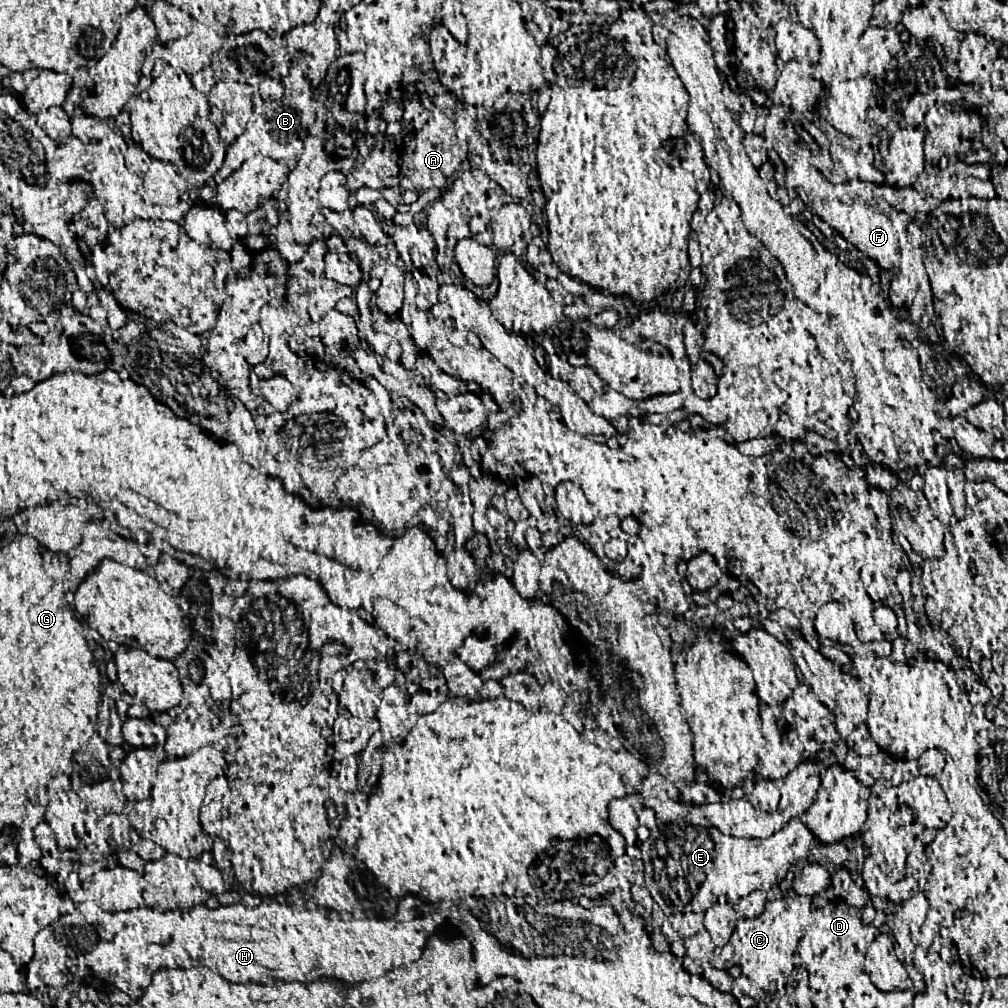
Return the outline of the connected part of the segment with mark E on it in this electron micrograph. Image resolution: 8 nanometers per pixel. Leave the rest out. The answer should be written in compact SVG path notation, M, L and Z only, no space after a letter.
M791 820L789 824L785 824L779 832L775 832L773 836L765 838L765 840L745 840L745 838L735 838L735 836L725 836L721 834L717 828L713 826L693 826L687 822L667 822L663 826L663 822L655 824L651 828L651 834L645 842L641 842L641 860L645 864L643 870L643 880L645 886L649 890L649 896L653 898L655 906L659 910L663 910L663 914L669 918L675 912L685 912L685 910L693 910L693 912L701 912L707 906L721 902L721 904L735 904L741 896L753 892L753 890L761 890L767 892L771 886L775 886L777 882L785 880L785 874L789 872L789 868L799 862L799 860L815 860L815 862L831 862L831 864L839 867L845 867L848 870L861 869L865 854L869 854L869 838L877 838L877 844L885 838L885 830L869 829L863 833L859 832L847 838L845 842L835 842L835 844L821 844L809 830L805 824L801 824L799 820Z

